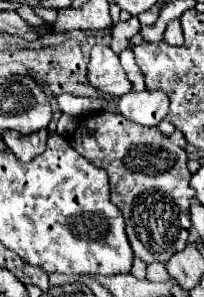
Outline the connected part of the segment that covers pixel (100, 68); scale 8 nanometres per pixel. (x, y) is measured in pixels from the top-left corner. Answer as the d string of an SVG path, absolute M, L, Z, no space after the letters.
M94 45L92 47L92 57L88 63L88 73L86 73L90 85L114 99L120 99L122 95L132 91L132 83L128 81L118 55L108 45Z

